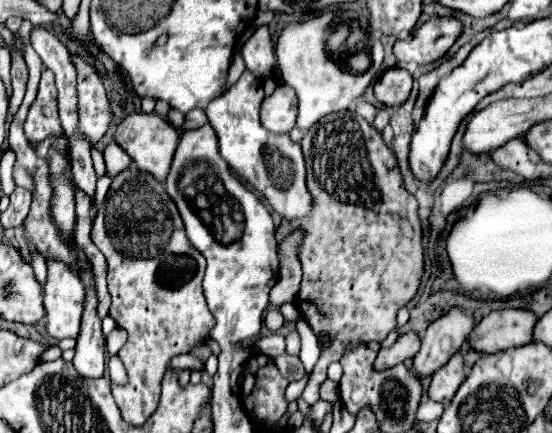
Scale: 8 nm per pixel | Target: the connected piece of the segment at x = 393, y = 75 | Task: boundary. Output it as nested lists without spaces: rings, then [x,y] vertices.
[[[398,67],[388,69],[374,83],[374,95],[386,107],[402,105],[408,99],[410,89],[412,89],[412,75],[406,69],[398,69]]]

